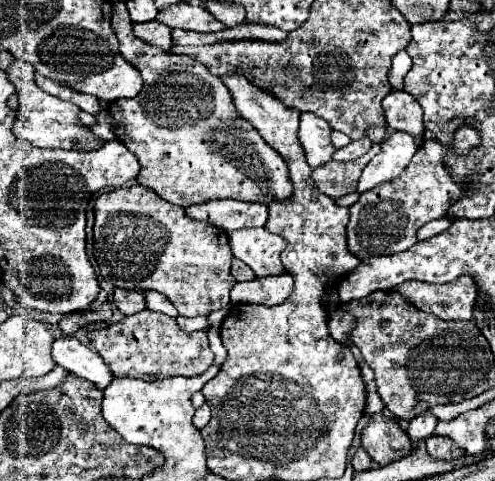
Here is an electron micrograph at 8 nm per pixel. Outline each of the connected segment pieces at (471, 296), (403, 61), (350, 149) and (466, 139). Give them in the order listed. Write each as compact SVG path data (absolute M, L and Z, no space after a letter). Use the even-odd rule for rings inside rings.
M461 275L445 285L431 285L423 281L407 281L395 291L413 301L425 313L437 315L439 319L461 319L473 317L473 303L477 299L477 285L469 275Z
M406 50L399 51L391 61L391 69L389 69L389 83L391 83L391 89L399 91L403 89L403 77L405 73L412 67L412 59L406 52Z
M363 137L363 139L359 139L359 141L349 143L349 145L343 147L343 149L337 149L337 151L333 153L333 159L335 159L335 161L351 161L351 159L357 159L357 157L365 155L371 147L373 147L373 141L371 141L369 137Z
M459 127L453 137L453 151L459 155L465 155L469 149L479 145L479 133L473 127Z

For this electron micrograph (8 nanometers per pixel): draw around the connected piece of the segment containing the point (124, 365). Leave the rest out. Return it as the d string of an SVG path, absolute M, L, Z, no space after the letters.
M143 309L135 315L123 317L109 327L87 331L87 337L95 351L105 359L115 377L133 377L133 379L165 379L165 377L195 377L207 371L213 363L213 353L209 349L207 333L183 333L173 317L159 315L155 311Z

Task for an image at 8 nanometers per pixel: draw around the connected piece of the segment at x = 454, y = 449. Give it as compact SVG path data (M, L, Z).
M439 435L427 437L427 451L435 459L453 459L453 457L465 455L465 451L461 447L457 447L451 439L445 439L445 437L439 437Z

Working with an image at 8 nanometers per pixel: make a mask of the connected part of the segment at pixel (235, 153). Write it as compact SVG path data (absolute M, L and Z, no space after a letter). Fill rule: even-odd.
M113 3L111 27L119 39L119 53L139 69L145 81L137 97L117 99L109 105L113 119L119 123L115 129L117 139L139 159L141 171L137 179L143 187L181 207L205 203L209 199L239 199L269 205L275 199L285 199L291 195L291 181L287 181L287 163L283 163L283 159L279 159L279 155L275 155L275 151L263 143L263 137L259 137L255 127L235 111L233 97L219 77L211 75L193 57L175 55L137 39L125 3Z

